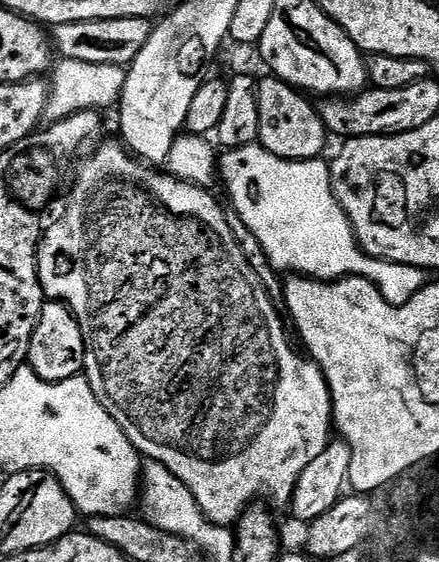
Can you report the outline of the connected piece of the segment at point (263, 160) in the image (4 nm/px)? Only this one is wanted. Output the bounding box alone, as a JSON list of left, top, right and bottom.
[220,145,423,305]

